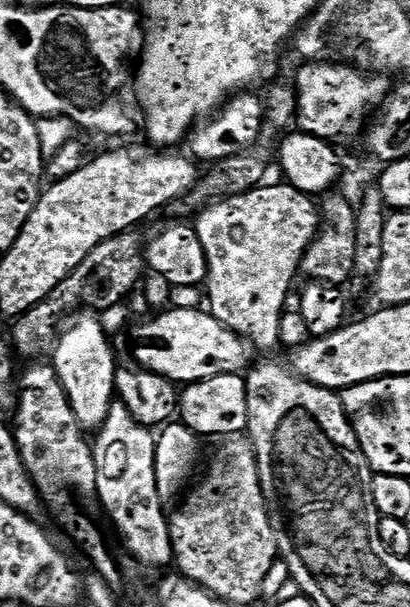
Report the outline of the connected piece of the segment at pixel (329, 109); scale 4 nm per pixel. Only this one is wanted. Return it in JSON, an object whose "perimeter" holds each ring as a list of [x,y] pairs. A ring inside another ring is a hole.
{"perimeter":[[[307,62],[302,65],[303,69],[293,79],[299,107],[298,131],[335,142],[338,141],[338,136],[355,136],[359,131],[360,135],[372,115],[371,108],[382,109],[383,101],[393,91],[392,81],[387,81],[383,76],[371,76],[367,80],[365,73],[358,72],[345,63],[347,62]]]}

